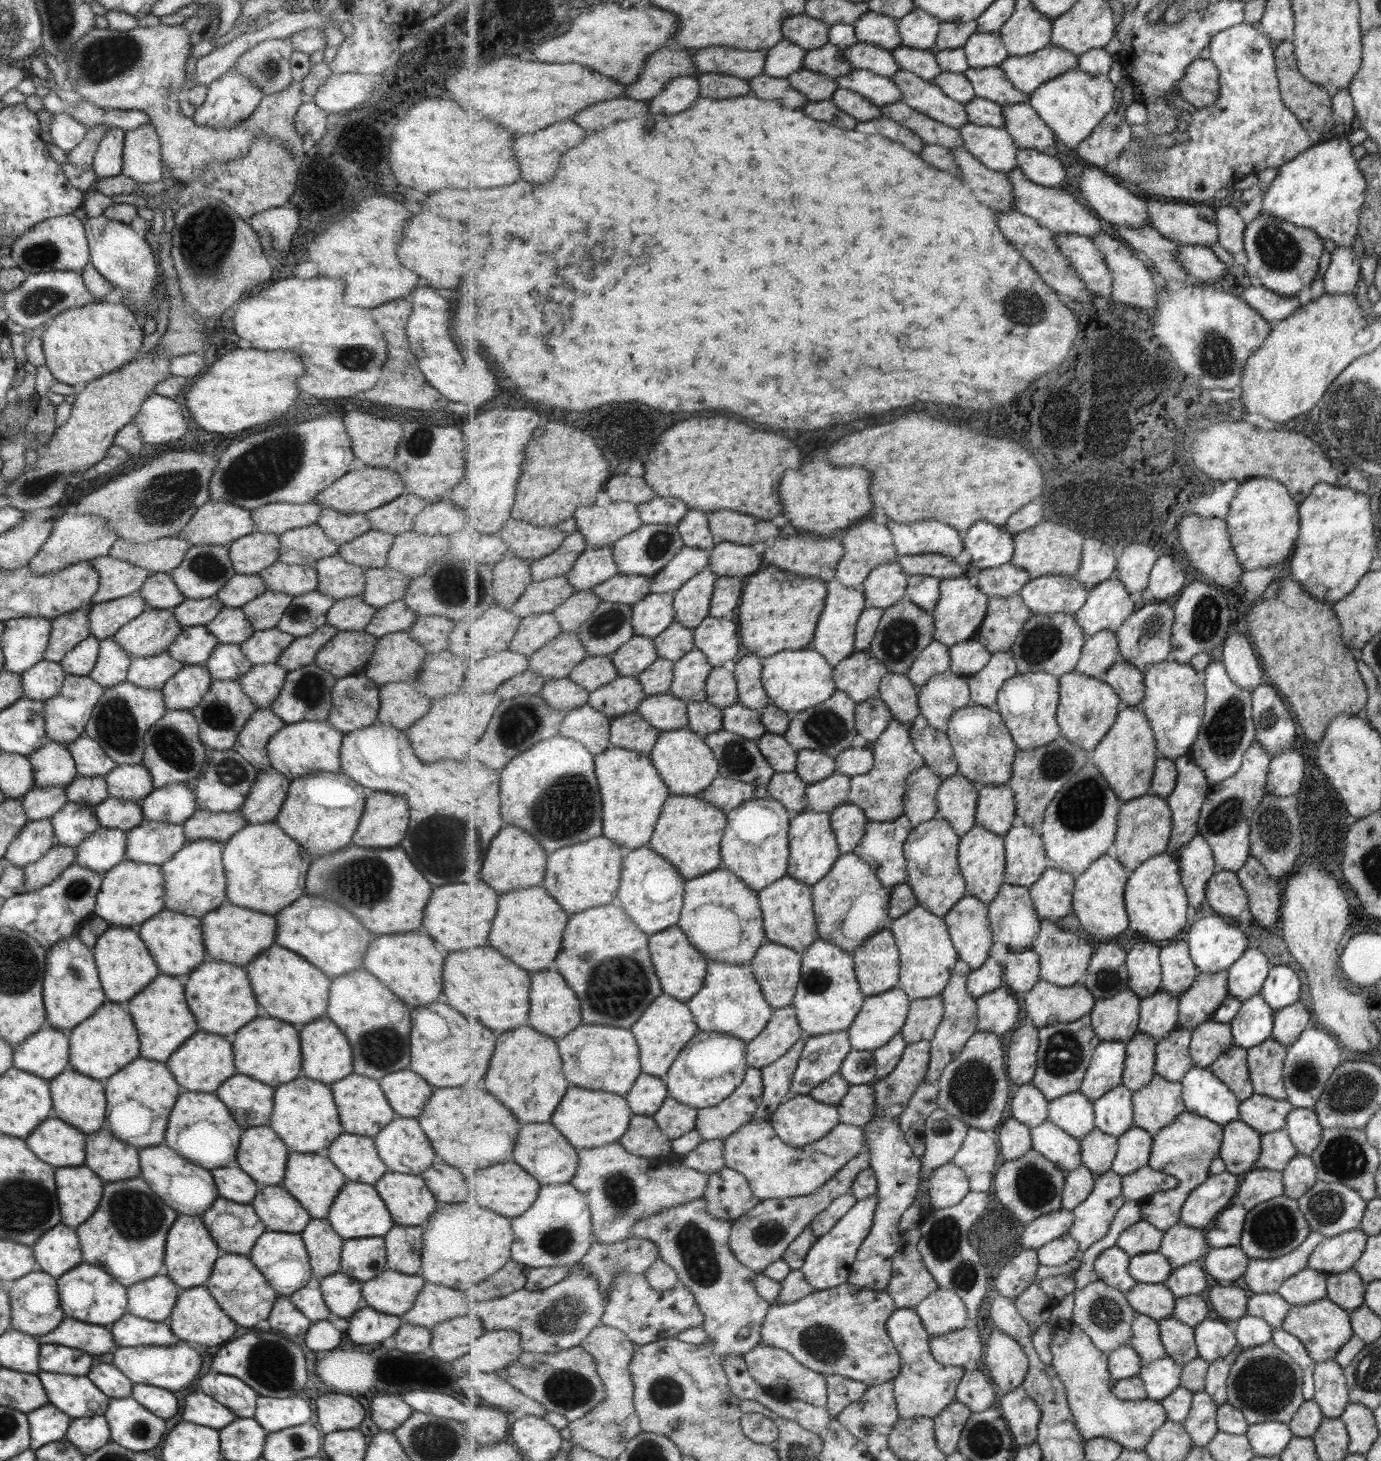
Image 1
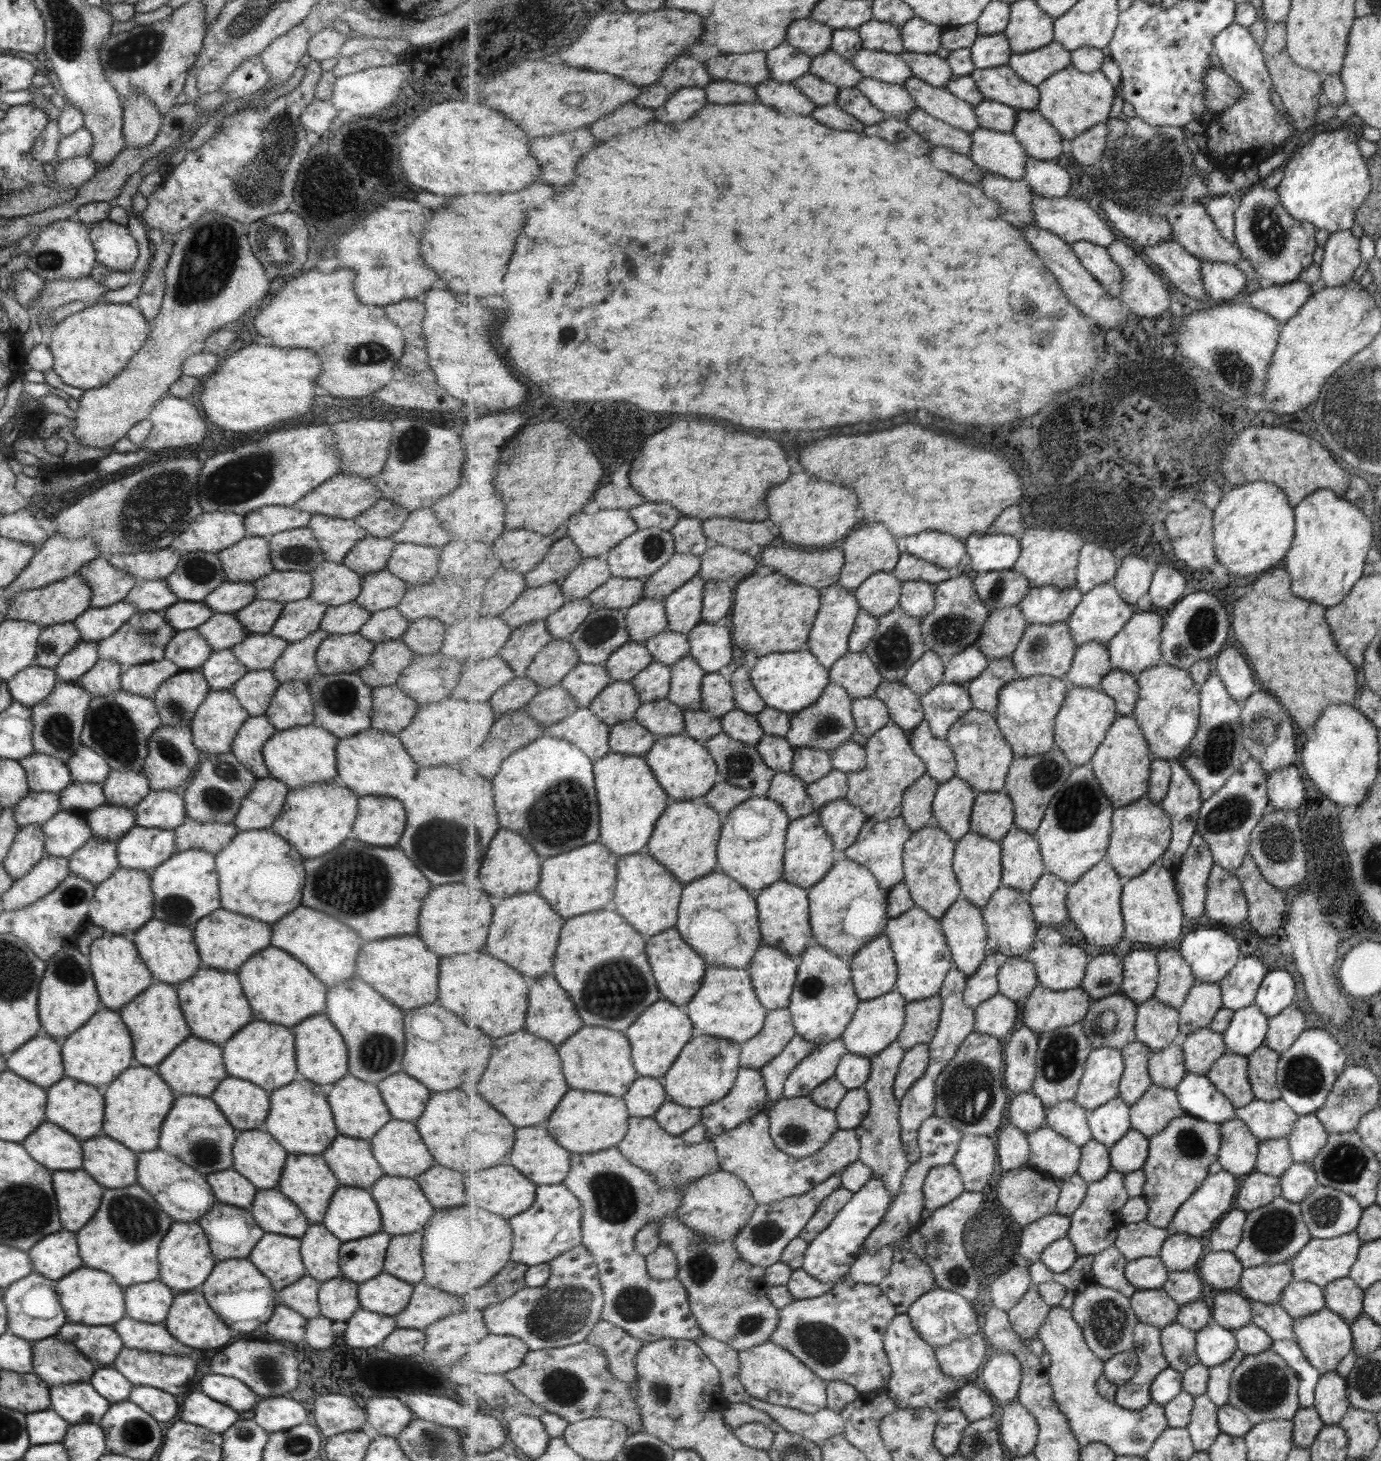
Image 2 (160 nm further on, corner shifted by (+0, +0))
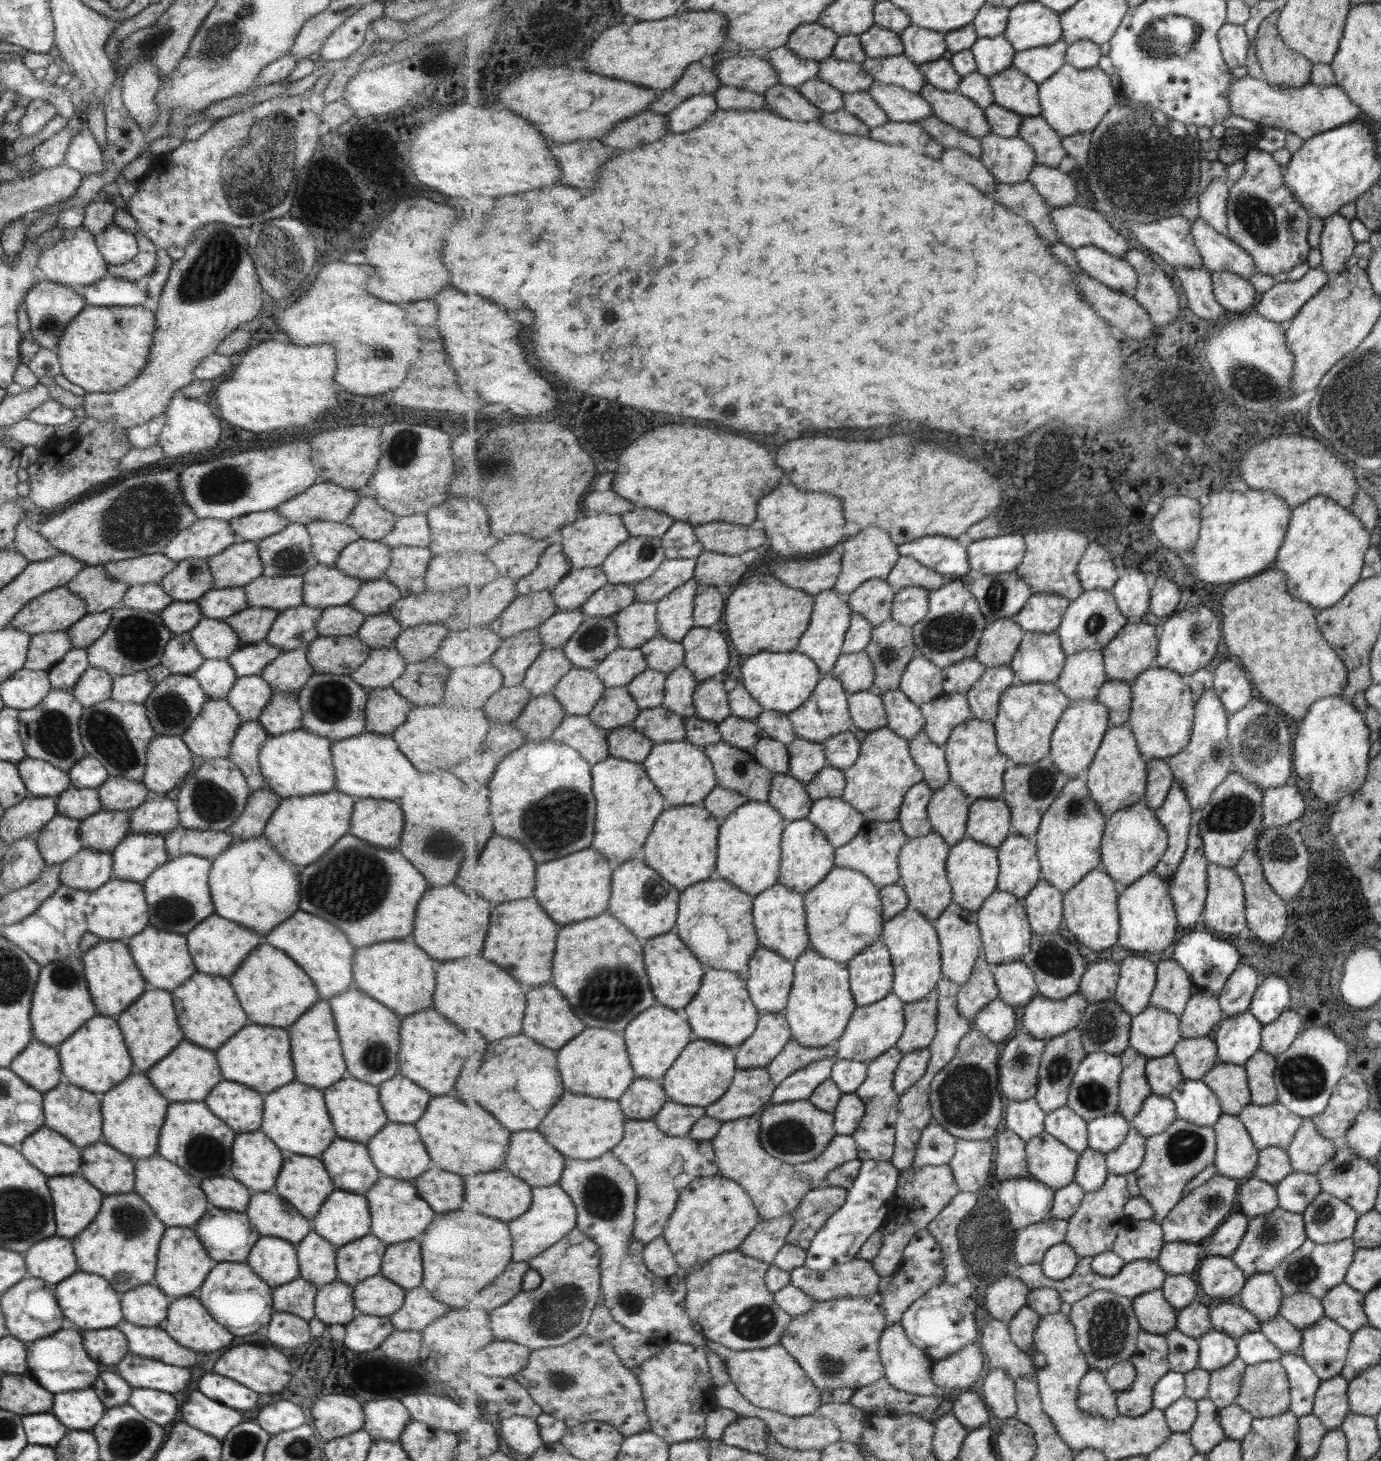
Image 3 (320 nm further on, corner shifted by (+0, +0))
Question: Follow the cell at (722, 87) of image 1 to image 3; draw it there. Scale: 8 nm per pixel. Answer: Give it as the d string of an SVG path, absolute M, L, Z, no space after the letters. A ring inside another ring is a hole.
M721 85L715 98L723 110L761 110L767 106L766 95L736 86Z

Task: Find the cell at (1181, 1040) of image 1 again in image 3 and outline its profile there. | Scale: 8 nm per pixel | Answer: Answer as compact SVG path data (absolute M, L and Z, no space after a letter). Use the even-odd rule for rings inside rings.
M1174 1054L1150 1059L1147 1071L1152 1092L1161 1096L1169 1096L1179 1084L1185 1081L1180 1069L1179 1058Z

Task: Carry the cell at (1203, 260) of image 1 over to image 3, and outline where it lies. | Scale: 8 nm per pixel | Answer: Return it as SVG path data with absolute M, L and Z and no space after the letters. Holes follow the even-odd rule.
M1222 271L1213 273L1212 280L1215 298L1230 314L1242 314L1255 304L1257 292L1247 278Z

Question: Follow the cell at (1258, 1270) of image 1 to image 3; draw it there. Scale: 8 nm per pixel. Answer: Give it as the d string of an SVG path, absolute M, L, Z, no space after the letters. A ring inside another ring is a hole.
M1271 1272L1255 1273L1248 1278L1240 1296L1242 1305L1256 1314L1259 1322L1275 1317L1283 1300L1280 1284Z

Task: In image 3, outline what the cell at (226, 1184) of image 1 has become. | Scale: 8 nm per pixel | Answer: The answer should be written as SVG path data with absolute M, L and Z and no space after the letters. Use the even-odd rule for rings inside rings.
M233 1177L202 1178L198 1183L208 1204L221 1210L245 1213L251 1193Z

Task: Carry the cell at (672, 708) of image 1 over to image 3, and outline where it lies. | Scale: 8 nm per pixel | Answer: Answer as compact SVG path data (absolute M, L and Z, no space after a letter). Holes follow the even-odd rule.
M663 705L642 710L633 727L656 744L685 740L688 733L685 718Z

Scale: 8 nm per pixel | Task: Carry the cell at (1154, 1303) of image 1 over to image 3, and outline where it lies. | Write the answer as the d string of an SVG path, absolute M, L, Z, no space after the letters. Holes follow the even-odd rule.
M1162 1289L1141 1294L1133 1300L1140 1326L1159 1335L1166 1335L1178 1325L1179 1309L1165 1299Z

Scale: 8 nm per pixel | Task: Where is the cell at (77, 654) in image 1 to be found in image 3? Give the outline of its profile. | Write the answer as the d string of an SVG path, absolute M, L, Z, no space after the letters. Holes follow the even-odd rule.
M70 648L59 662L47 670L51 689L70 690L88 667L86 649Z

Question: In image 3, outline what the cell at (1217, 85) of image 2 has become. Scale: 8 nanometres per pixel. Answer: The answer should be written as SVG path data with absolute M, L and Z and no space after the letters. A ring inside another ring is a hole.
M1236 78L1229 95L1232 114L1252 120L1264 126L1293 132L1301 140L1307 140L1324 130L1352 122L1360 110L1336 85L1319 86L1307 84L1299 89L1284 89L1271 86L1262 78Z

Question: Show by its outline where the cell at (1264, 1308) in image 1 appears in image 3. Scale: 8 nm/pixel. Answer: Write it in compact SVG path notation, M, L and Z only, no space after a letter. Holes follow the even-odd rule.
M1278 1312L1271 1320L1260 1323L1261 1334L1268 1338L1273 1346L1283 1353L1298 1353L1301 1344L1301 1333Z

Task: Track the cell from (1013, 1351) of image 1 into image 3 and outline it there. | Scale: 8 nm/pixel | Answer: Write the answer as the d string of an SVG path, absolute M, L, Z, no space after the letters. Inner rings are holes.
M990 1369L982 1390L985 1402L999 1419L1013 1418L1018 1413L1016 1382L1001 1369Z

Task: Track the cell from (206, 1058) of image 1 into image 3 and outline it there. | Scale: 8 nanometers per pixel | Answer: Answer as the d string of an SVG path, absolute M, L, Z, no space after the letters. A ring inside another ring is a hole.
M181 1042L177 1048L170 1050L169 1054L166 1054L145 1072L144 1075L149 1078L154 1089L169 1103L201 1102L213 1086L222 1080L215 1056L189 1042Z

